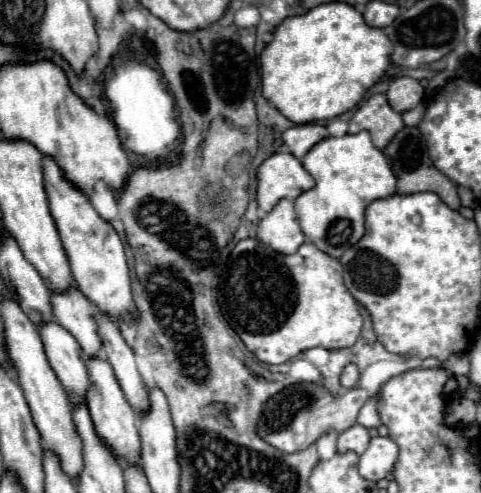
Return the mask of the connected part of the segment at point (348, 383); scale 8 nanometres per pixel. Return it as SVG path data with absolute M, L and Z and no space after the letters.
M348 363L342 371L340 383L344 389L352 389L352 387L356 387L356 381L358 381L358 367L354 363Z

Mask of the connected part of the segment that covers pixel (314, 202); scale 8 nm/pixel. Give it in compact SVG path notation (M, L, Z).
M360 131L356 135L322 139L318 145L314 145L314 149L310 149L310 153L306 153L306 157L302 159L302 165L316 179L316 185L296 199L296 215L298 215L300 229L320 251L328 253L330 257L340 259L346 253L346 249L350 249L352 245L356 245L362 239L364 211L370 205L370 201L386 199L396 193L396 177L384 157L384 153L372 145L370 133L366 133L366 131Z

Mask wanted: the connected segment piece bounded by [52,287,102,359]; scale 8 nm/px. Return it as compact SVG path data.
M72 287L62 295L52 295L52 309L56 323L80 343L84 357L98 357L102 349L102 337L98 331L98 313L90 301L76 287Z

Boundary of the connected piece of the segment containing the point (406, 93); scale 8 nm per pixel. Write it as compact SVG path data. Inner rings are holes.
M398 77L390 83L386 99L394 111L404 113L408 109L414 109L424 99L424 89L412 77Z

